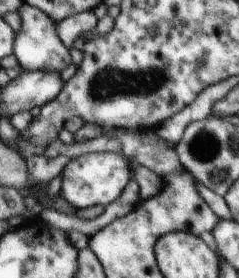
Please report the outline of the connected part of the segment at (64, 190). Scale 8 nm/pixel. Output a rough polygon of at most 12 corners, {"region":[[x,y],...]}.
{"region":[[119,153],[71,158],[59,196],[76,209],[119,199],[134,177]]}

